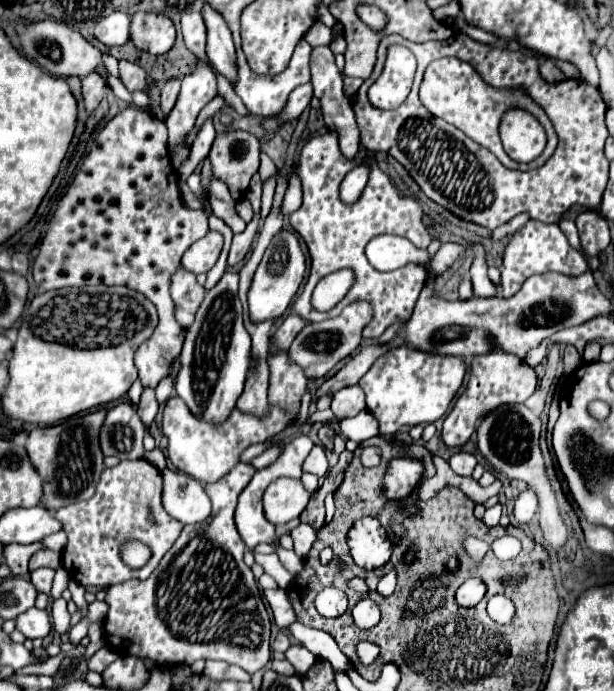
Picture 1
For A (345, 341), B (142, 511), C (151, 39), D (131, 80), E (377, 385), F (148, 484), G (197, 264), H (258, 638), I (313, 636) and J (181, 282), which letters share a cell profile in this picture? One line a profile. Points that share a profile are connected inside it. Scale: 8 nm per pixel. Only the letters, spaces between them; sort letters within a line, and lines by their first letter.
A
B F
C
D
E
G
H
I
J

